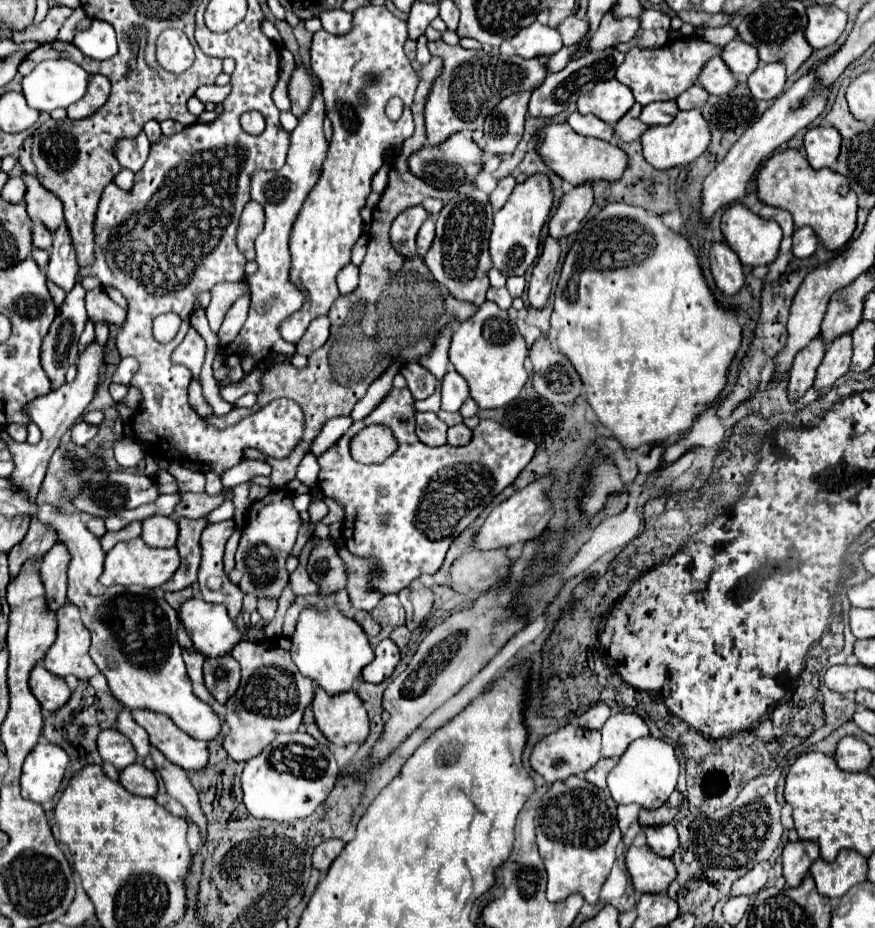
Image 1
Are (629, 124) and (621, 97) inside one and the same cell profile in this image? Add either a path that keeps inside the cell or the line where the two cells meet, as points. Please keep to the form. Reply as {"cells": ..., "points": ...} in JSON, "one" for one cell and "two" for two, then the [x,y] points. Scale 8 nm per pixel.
{"cells":"two","points":[[613,126],[624,115],[626,115],[626,113],[634,106],[635,102]]}

